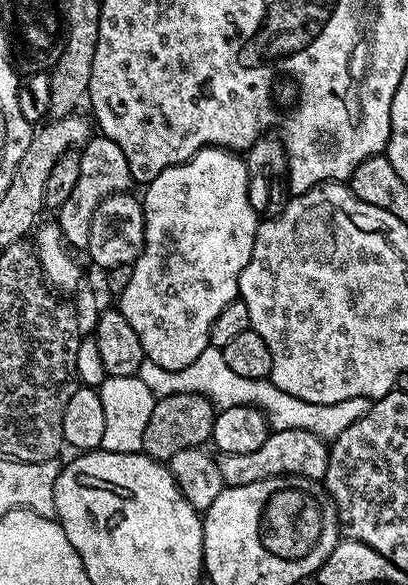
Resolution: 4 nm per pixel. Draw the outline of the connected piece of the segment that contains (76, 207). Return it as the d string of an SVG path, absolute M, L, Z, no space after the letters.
M96 134L79 149L79 154L82 174L78 174L78 186L74 186L74 194L70 194L70 198L66 198L66 202L62 202L58 210L61 234L68 248L72 250L86 248L87 236L90 234L90 218L97 206L108 196L129 191L134 184L130 166L126 166L126 154L118 150L118 142L110 142L110 138Z

